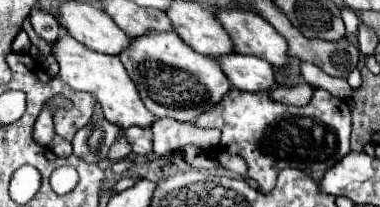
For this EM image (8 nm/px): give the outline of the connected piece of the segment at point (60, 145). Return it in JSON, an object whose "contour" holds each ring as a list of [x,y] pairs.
{"contour":[[[59,135],[53,137],[53,141],[51,141],[49,147],[51,147],[51,151],[53,151],[55,155],[59,155],[59,157],[69,157],[69,155],[71,155],[71,143],[65,141],[65,139],[59,137]]]}

